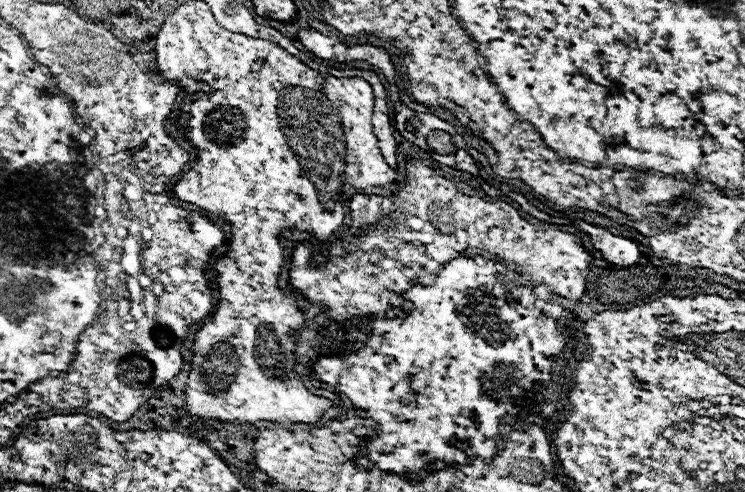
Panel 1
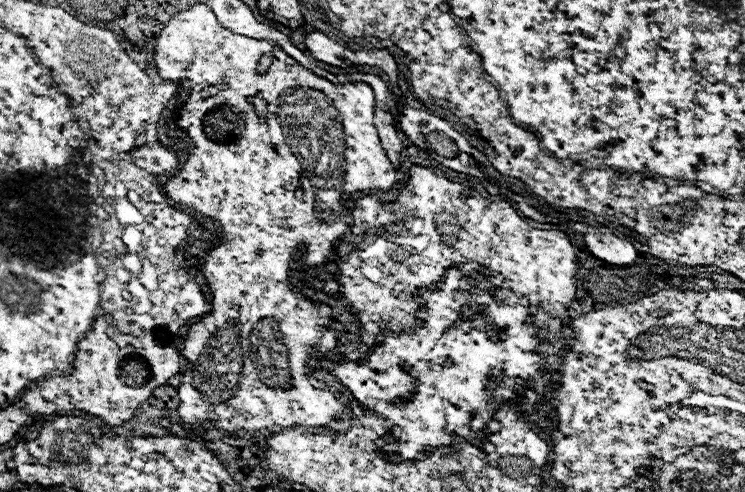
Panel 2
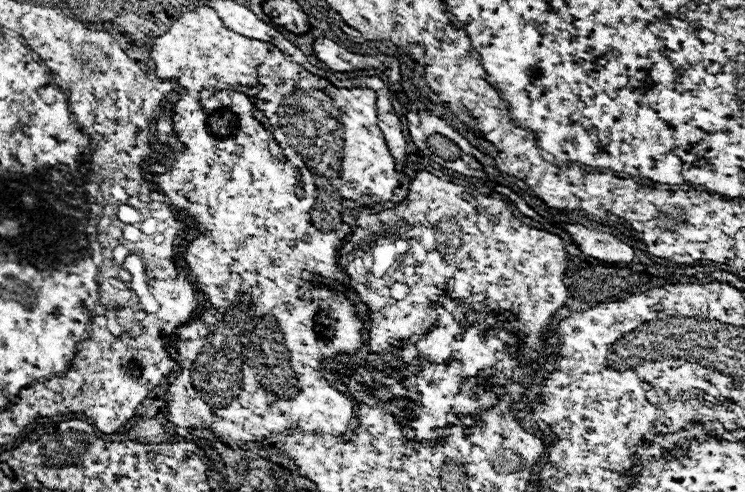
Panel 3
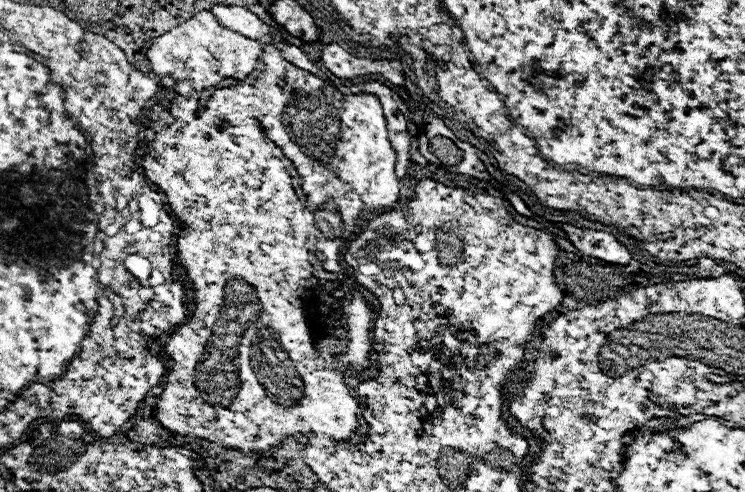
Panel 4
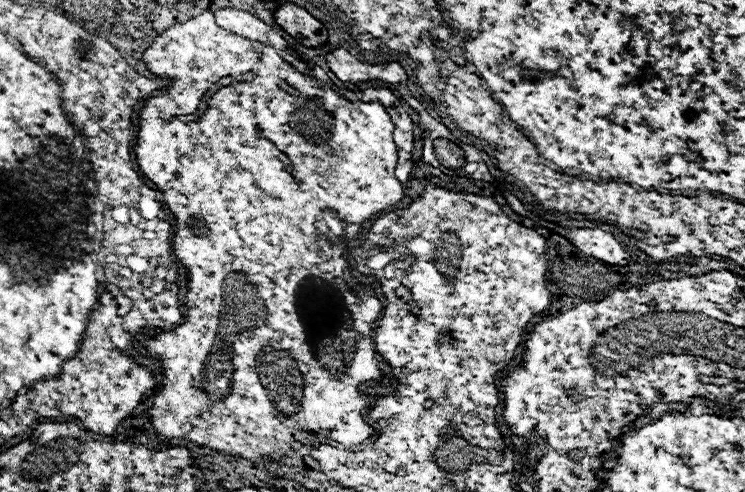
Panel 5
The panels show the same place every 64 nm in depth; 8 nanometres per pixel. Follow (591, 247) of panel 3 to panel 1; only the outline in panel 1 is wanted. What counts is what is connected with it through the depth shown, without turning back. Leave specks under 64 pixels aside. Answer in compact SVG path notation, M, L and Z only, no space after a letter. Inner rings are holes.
M580 222L578 228L582 228L590 236L594 248L600 250L608 262L614 262L620 266L632 266L640 260L640 250L636 242L622 236L614 236L608 230L588 222Z

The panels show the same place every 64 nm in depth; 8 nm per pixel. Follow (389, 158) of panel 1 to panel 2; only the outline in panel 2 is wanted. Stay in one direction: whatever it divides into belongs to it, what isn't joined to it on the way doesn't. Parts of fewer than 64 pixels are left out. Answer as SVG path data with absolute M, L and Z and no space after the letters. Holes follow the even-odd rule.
M390 128L390 132L386 134L378 134L382 140L382 146L386 148L386 154L390 158L390 162L398 168L400 166L400 152L402 152L402 142L398 140L398 132L396 128Z

